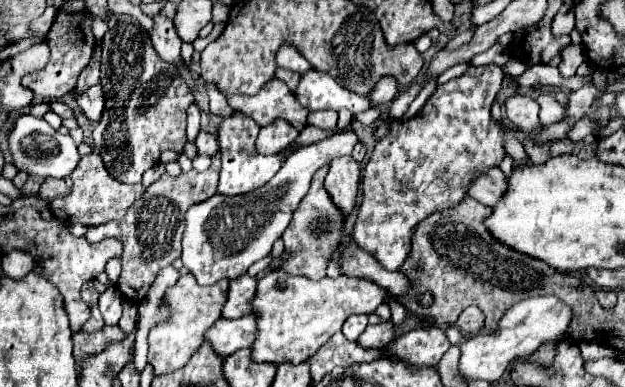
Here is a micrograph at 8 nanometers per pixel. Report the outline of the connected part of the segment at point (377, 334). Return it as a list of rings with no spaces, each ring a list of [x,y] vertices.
[[[384,322],[384,324],[376,324],[376,326],[368,326],[362,336],[356,340],[362,348],[384,348],[394,336],[394,326],[392,322]]]

